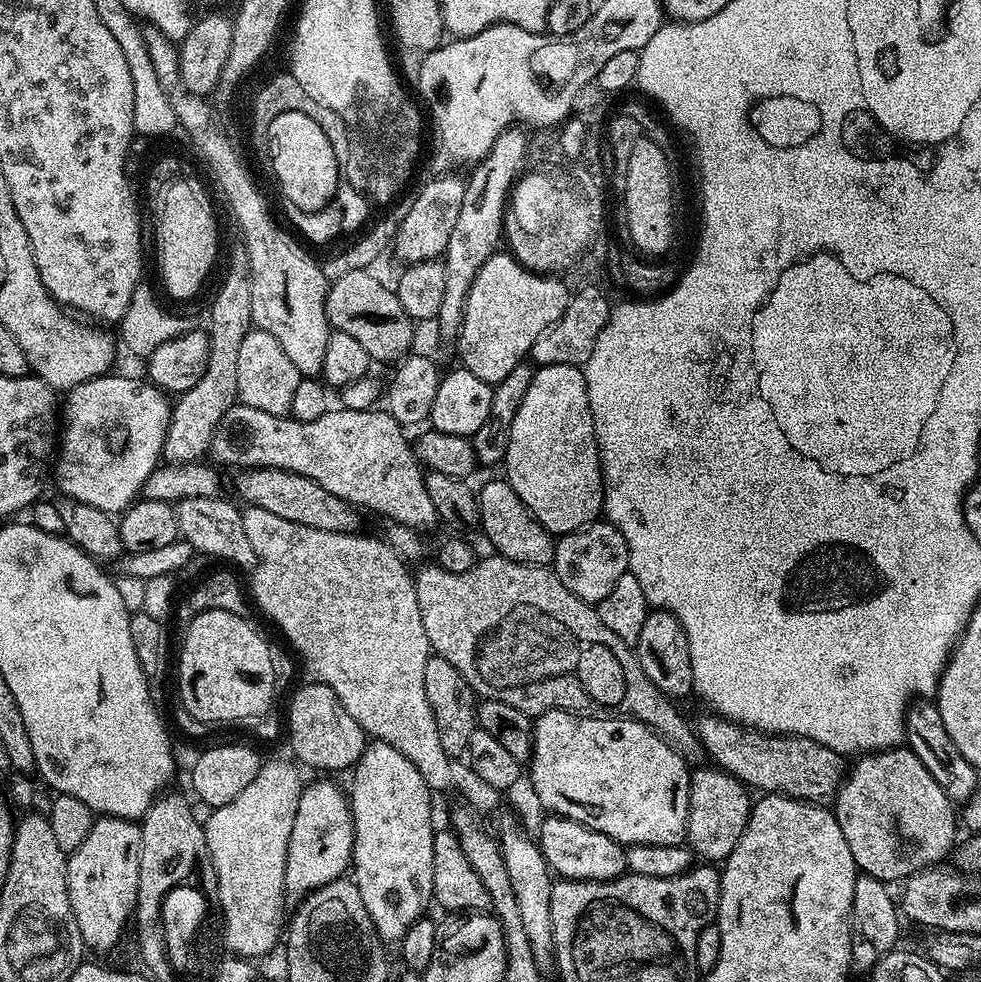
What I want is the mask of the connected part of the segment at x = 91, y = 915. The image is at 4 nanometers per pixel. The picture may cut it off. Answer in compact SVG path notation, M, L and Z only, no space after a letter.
M101 815L93 819L90 826L90 834L86 834L86 839L82 841L82 846L78 846L68 856L68 869L66 870L66 886L70 894L70 910L74 910L74 922L78 922L78 930L84 939L85 949L96 952L108 952L124 936L124 927L129 927L136 911L136 895L138 894L138 870L140 869L140 859L142 858L142 834L140 833L140 824L135 820L123 820L117 816Z

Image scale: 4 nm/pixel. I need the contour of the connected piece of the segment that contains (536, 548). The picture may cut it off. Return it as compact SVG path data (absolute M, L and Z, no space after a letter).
M507 479L488 480L476 492L476 501L480 511L479 531L484 531L486 539L492 543L491 551L519 564L533 564L539 568L551 565L556 559L556 540L530 514L530 510L514 494Z

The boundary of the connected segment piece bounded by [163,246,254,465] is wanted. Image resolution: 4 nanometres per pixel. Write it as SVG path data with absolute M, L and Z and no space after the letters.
M236 246L232 250L236 254L236 272L226 272L223 277L224 285L216 292L216 297L212 300L212 309L208 312L208 325L206 331L208 341L210 342L210 358L206 362L206 374L190 386L190 390L179 393L178 399L172 404L172 417L166 430L164 439L163 459L171 464L191 464L201 459L209 451L212 443L212 435L222 422L226 410L230 410L232 405L237 403L236 391L238 390L238 349L242 347L242 338L252 331L254 325L252 322L252 281L248 275L248 254L243 247Z

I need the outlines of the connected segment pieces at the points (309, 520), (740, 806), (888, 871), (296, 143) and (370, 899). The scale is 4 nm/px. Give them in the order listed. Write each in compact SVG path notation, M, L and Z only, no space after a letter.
M250 468L235 473L236 492L250 508L270 510L270 514L278 514L288 522L298 522L302 526L314 526L318 530L331 532L355 533L356 505L330 494L330 490L322 490L318 482L306 478L302 474L294 474L277 468Z
M707 766L693 771L690 775L690 802L688 803L688 835L687 847L704 862L723 862L738 846L738 838L742 838L742 830L746 830L748 814L752 810L753 801L748 800L749 789L728 772L722 772L715 766Z
M906 746L861 755L853 764L856 765L853 768L851 765L836 793L834 811L838 826L842 826L842 834L850 846L850 854L854 854L857 869L863 875L885 882L900 882L925 868L939 865L943 861L940 859L948 851L949 855L957 843L958 812L942 786L934 782L930 770L926 770L926 766L922 766L920 759Z
M287 112L278 114L278 118L274 120L276 125L270 130L270 171L280 183L281 197L294 202L304 212L322 210L329 204L330 198L337 195L339 186L338 158L334 158L334 146L330 146L326 134L322 134L322 126L318 126L318 122L314 122L314 118L306 114Z
M376 740L365 747L351 776L350 807L354 842L350 876L358 886L358 894L362 894L362 906L366 906L366 914L370 914L374 922L374 930L378 930L385 945L396 946L402 938L406 938L406 930L410 930L410 926L414 926L414 922L418 922L427 913L424 911L428 903L431 905L434 900L434 792L422 778L418 766L414 766L406 754L384 740Z

